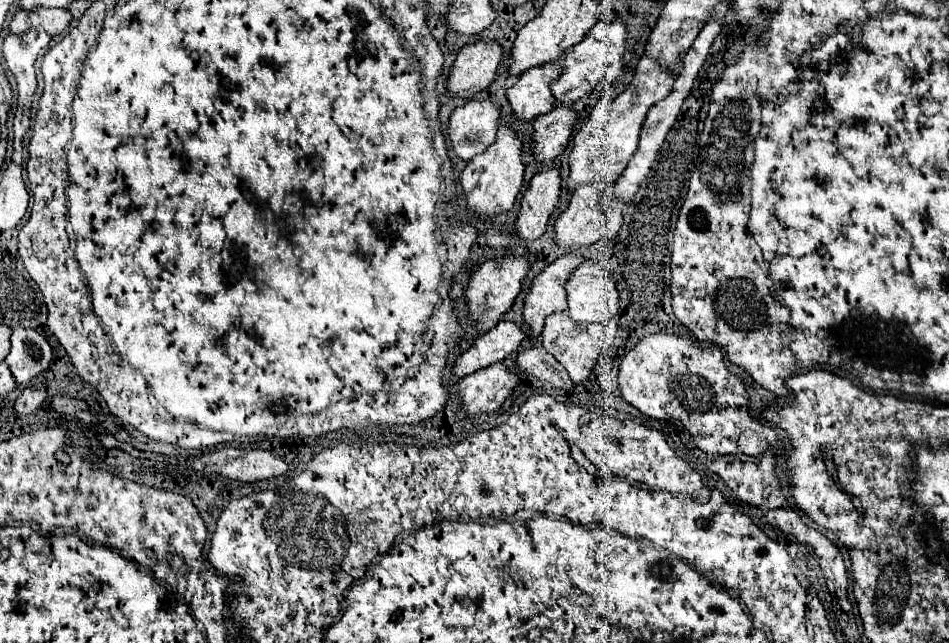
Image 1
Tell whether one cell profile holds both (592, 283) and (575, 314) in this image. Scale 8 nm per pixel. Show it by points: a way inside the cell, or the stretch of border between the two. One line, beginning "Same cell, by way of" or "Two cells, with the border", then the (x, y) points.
Same cell, by way of (583, 314)

